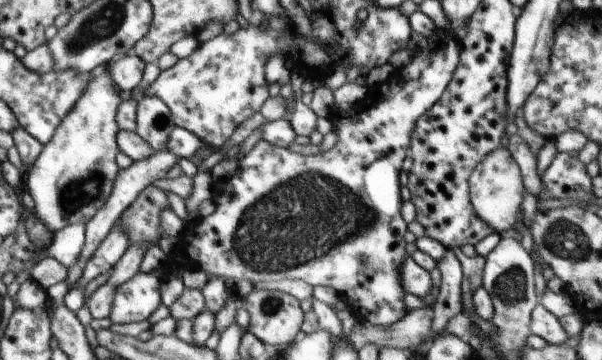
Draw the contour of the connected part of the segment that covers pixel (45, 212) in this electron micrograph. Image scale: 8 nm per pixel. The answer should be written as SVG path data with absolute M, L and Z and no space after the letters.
M108 72L102 76L92 73L85 94L54 131L50 142L43 145L30 170L19 178L22 189L34 200L31 212L54 234L66 225L87 223L108 202L116 186L116 134L120 134L116 121L121 104L120 90L114 88L112 79Z

